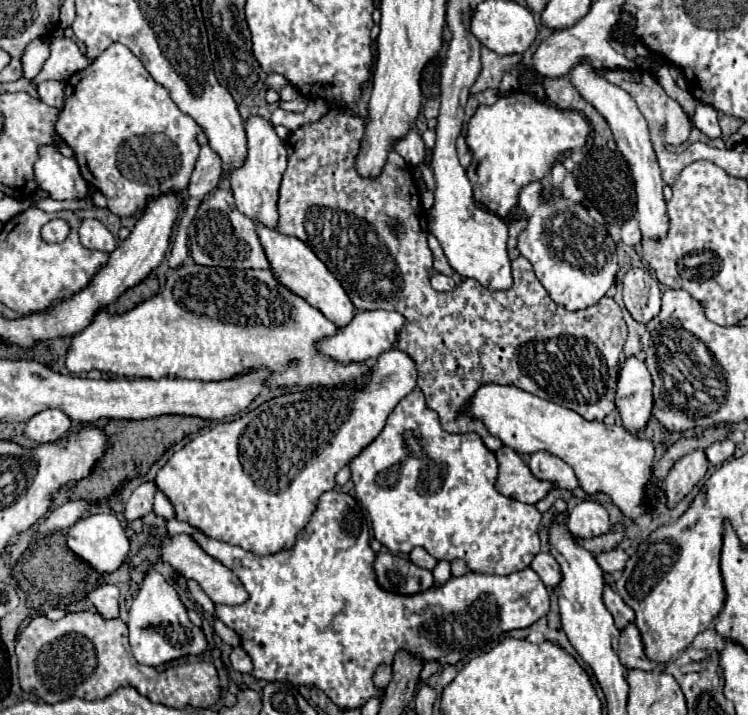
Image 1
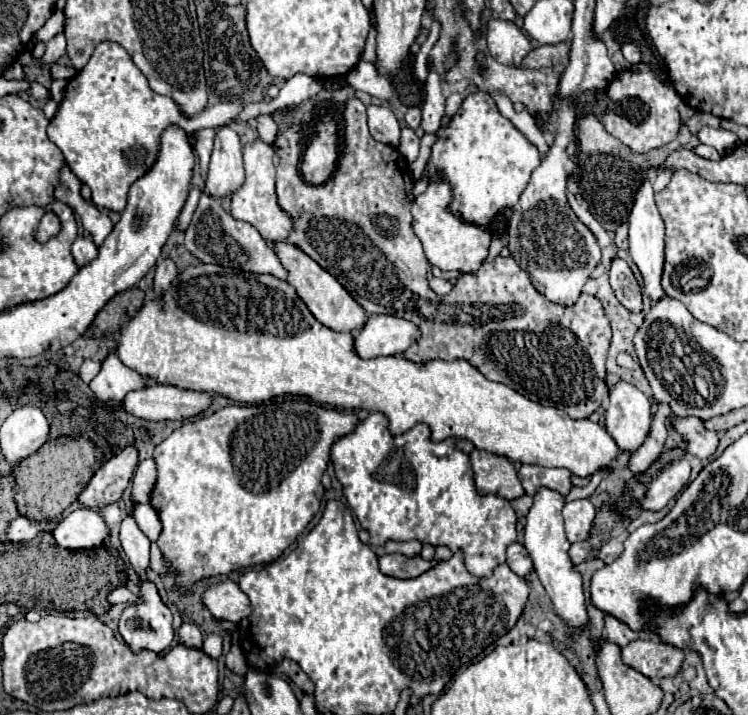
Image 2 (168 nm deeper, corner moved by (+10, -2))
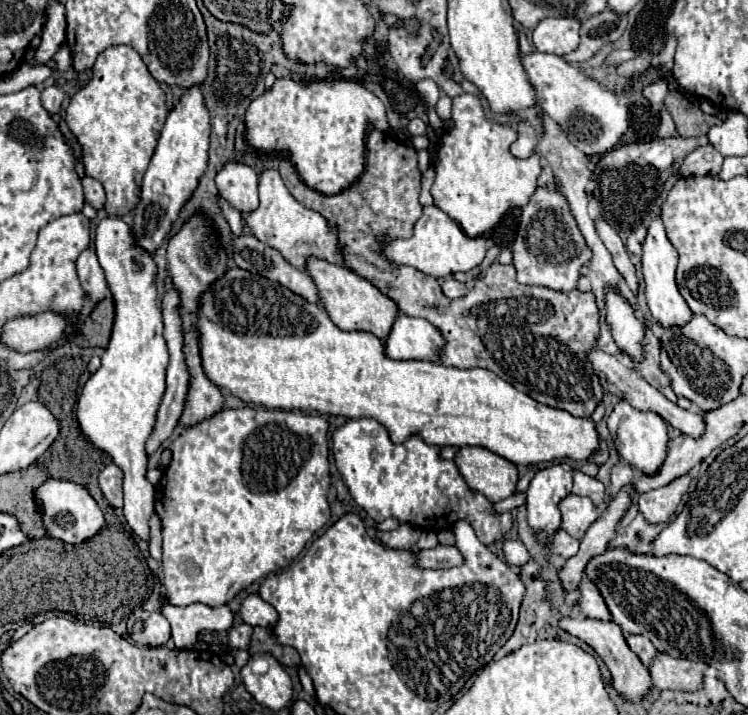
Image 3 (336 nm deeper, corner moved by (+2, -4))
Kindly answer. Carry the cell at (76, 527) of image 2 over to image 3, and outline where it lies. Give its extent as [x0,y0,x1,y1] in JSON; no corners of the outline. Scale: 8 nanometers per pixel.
[34,477,106,545]

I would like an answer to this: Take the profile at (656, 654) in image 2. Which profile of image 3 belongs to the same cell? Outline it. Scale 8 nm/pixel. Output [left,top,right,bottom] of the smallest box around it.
[650,653,706,691]

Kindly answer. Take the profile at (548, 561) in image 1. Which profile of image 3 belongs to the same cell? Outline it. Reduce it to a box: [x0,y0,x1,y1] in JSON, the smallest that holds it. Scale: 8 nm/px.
[502,539,530,567]

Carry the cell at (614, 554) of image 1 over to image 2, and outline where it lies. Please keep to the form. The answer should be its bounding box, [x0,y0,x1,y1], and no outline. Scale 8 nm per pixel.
[570,541,598,565]

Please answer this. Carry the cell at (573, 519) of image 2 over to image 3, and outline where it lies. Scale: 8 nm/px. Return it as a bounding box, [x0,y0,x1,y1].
[558,493,600,539]

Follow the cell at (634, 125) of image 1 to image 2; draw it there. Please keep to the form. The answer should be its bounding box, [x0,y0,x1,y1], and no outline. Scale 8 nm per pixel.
[628,177,664,301]

